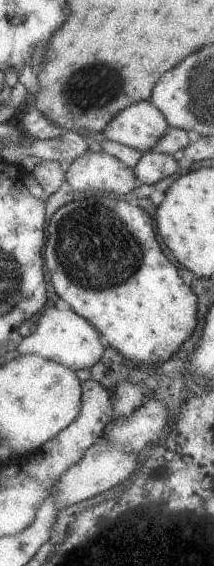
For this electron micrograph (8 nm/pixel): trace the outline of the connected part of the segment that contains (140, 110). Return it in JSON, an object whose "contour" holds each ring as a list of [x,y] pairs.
{"contour":[[[149,100],[133,103],[119,111],[102,133],[106,140],[120,142],[143,152],[152,150],[172,127]]]}

